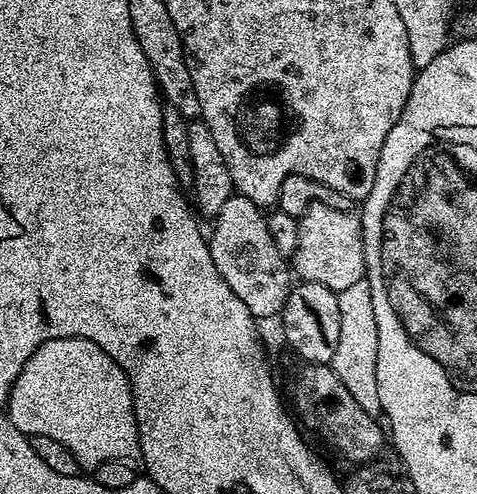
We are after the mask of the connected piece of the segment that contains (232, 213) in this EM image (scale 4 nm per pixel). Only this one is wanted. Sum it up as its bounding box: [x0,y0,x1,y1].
[208,192,290,319]

